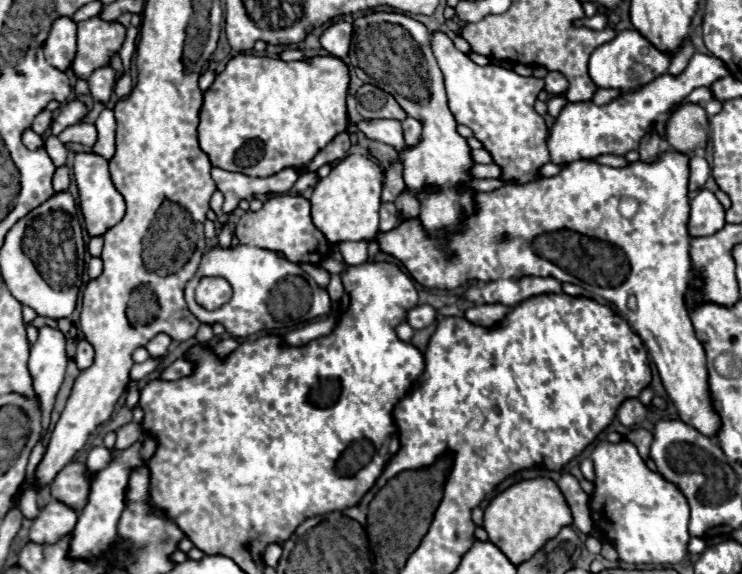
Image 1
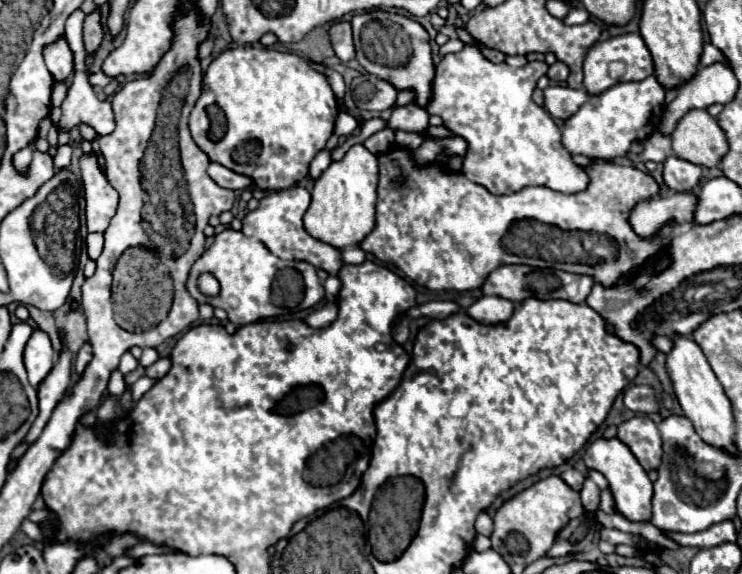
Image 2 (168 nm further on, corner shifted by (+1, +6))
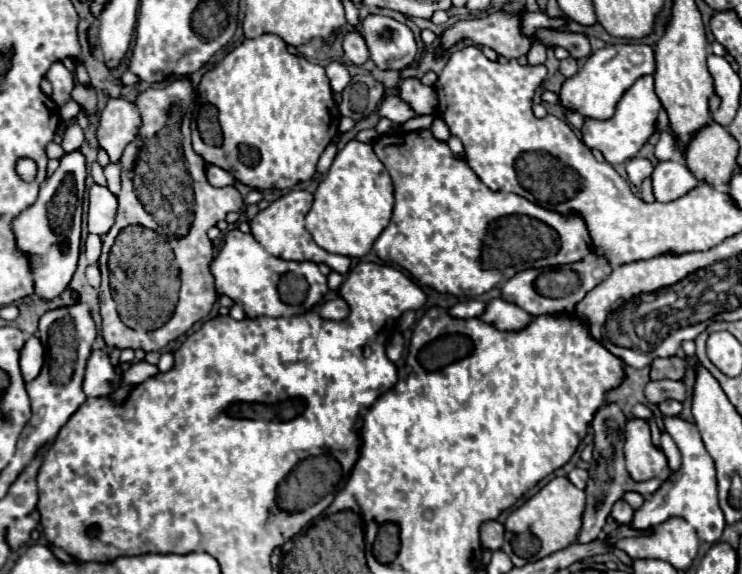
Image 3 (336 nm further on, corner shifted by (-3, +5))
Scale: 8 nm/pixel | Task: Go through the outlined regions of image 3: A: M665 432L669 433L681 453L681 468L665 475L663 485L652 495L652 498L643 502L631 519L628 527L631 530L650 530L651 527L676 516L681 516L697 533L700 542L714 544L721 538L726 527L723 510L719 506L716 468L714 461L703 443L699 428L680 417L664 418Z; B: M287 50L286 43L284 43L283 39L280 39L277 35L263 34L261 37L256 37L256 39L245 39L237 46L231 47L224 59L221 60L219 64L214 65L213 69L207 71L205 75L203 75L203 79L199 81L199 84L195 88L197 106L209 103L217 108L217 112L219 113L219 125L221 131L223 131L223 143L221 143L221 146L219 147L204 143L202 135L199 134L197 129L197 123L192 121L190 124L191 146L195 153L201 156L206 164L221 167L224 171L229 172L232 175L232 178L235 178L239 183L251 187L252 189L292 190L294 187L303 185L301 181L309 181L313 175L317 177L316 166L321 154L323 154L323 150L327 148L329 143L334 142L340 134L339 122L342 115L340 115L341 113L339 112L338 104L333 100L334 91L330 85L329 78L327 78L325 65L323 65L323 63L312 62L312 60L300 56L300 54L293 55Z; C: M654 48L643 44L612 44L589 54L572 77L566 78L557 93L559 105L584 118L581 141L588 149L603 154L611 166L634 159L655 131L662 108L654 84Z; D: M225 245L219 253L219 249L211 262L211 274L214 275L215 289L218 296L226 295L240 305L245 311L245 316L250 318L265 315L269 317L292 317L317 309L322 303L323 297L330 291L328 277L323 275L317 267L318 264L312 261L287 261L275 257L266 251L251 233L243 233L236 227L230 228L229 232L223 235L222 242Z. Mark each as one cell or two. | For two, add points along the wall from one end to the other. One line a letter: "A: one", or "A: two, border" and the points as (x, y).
A: one
B: one
C: two, border (653, 74), (641, 76), (620, 97), (614, 112), (608, 118), (584, 119)
D: one

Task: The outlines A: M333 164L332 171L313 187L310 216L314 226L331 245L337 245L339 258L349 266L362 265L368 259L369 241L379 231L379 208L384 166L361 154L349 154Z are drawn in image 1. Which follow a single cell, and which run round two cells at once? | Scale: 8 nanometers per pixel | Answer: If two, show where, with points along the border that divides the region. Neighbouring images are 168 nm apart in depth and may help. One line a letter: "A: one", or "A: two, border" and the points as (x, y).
A: two, border (368, 241), (366, 239), (359, 239), (357, 241), (346, 240), (341, 241), (337, 245)

